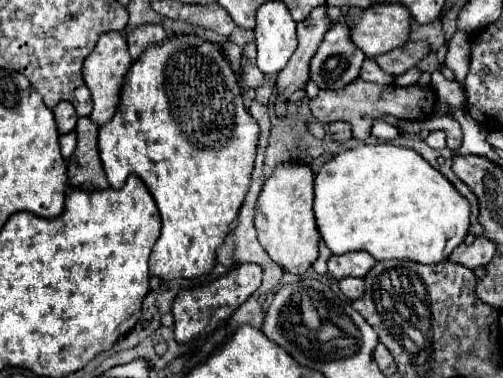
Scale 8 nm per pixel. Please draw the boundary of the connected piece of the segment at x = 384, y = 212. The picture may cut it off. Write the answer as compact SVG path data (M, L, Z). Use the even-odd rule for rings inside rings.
M361 145L335 155L315 177L319 233L335 255L367 251L377 261L409 259L437 265L465 241L471 203L413 149Z

